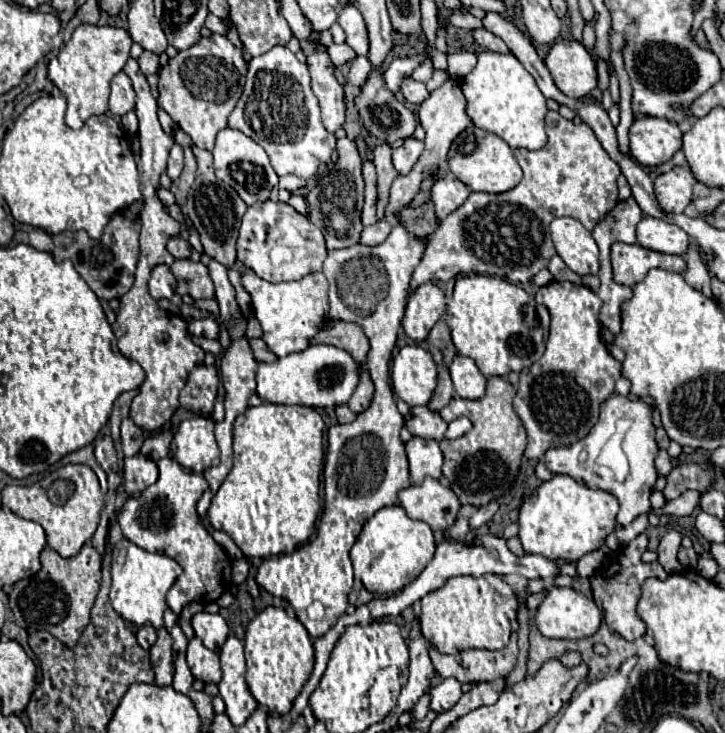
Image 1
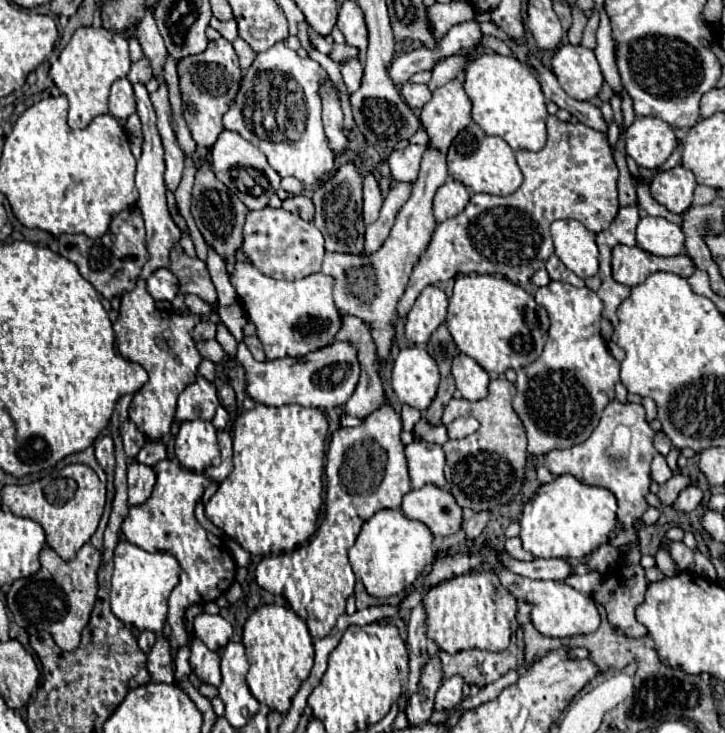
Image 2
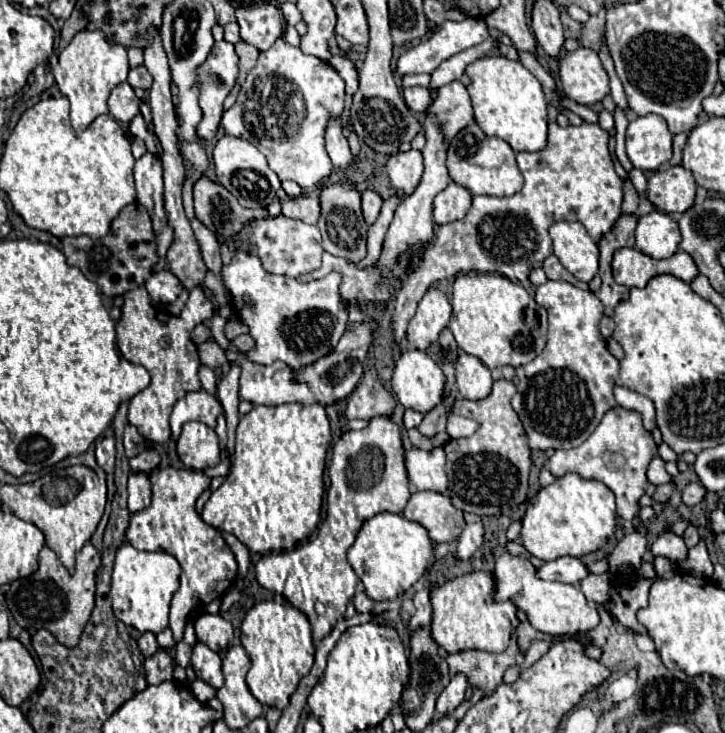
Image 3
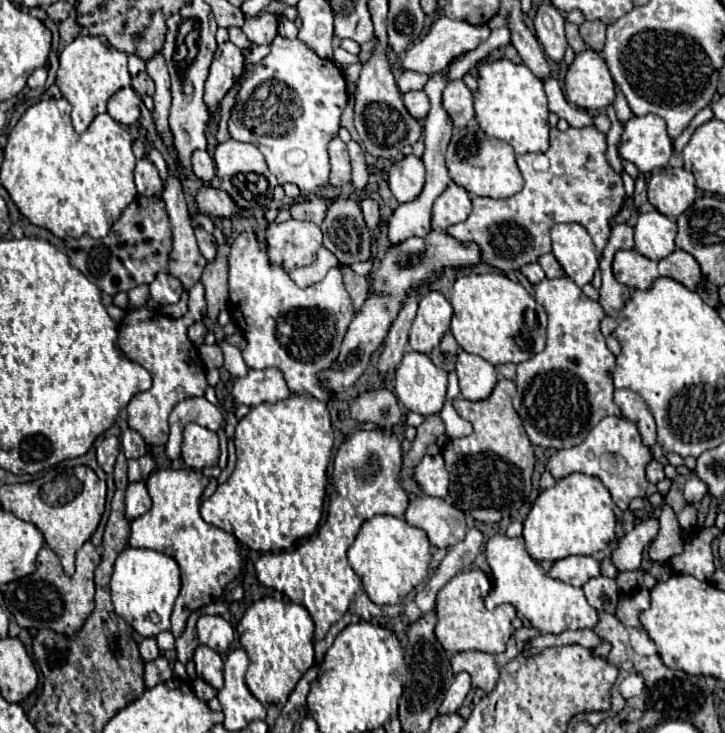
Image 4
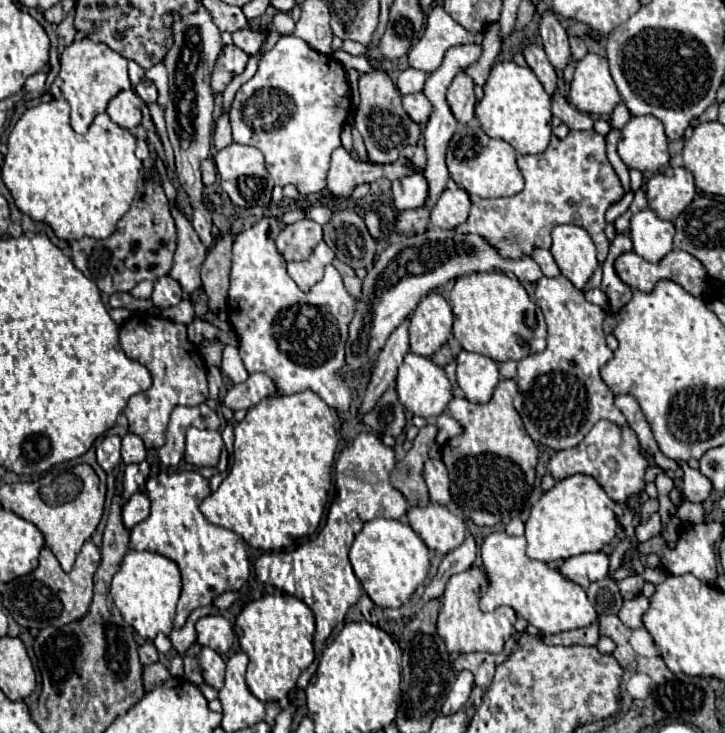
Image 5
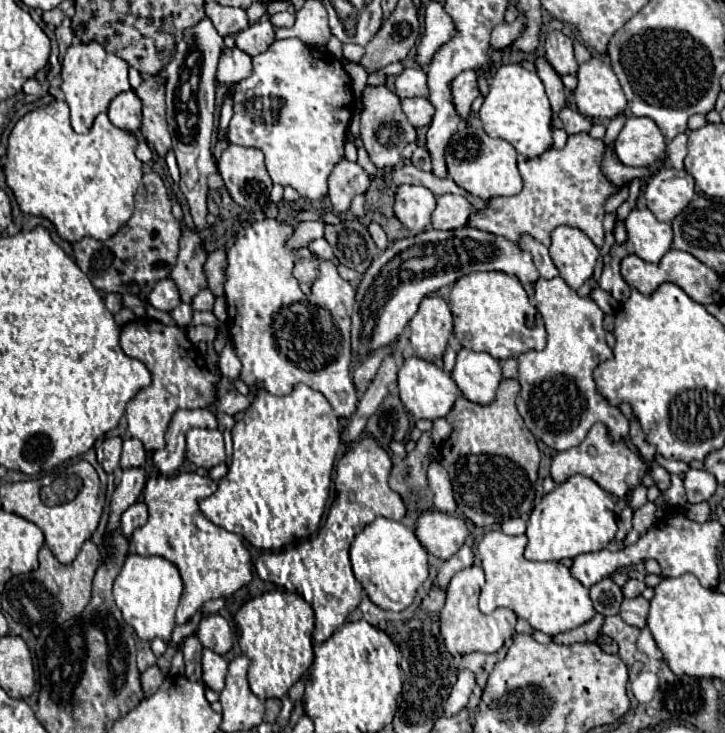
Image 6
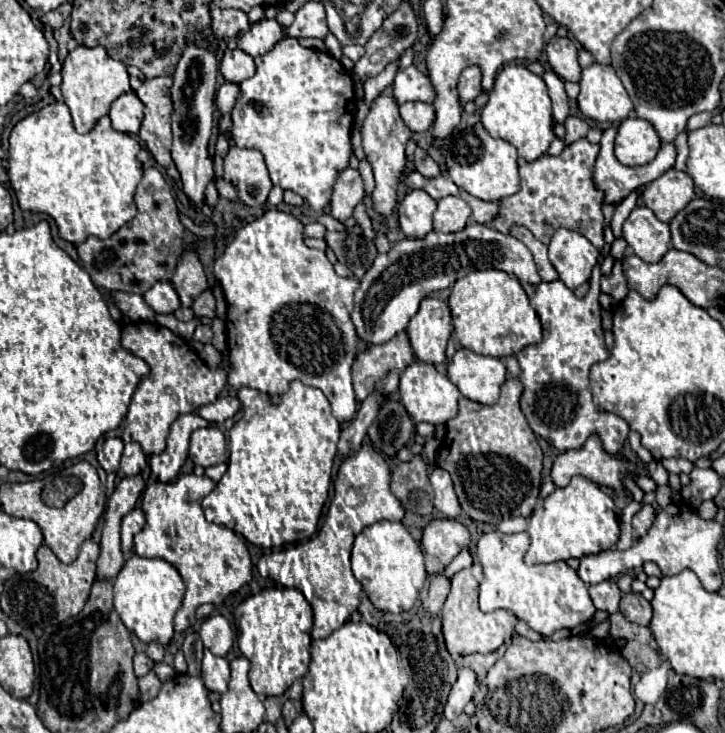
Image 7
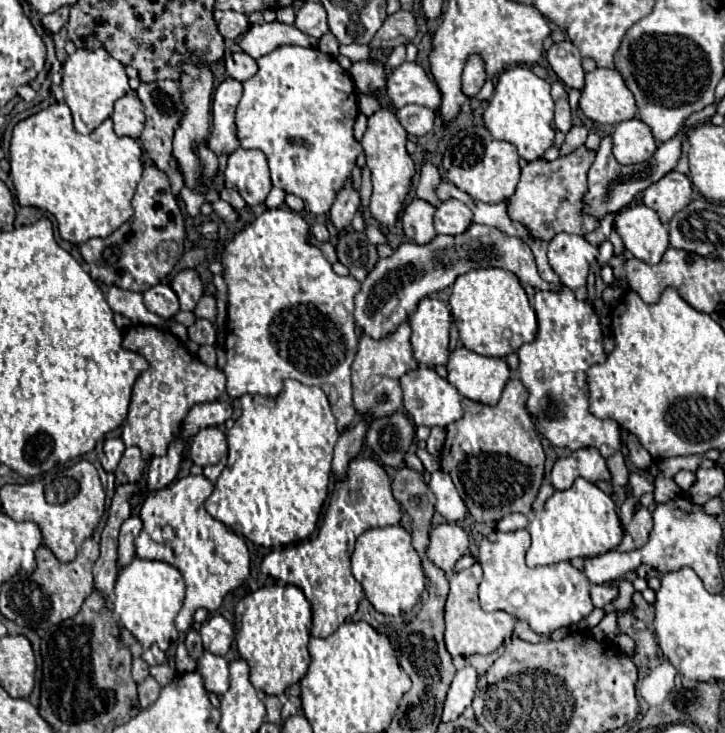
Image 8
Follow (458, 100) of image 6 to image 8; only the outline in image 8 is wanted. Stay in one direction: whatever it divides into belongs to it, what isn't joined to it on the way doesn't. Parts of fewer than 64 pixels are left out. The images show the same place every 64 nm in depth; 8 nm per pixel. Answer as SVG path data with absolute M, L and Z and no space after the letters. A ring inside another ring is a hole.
M470 56L464 72L462 72L462 92L468 98L474 98L478 94L478 90L482 88L486 80L486 72L484 72L484 62L480 56Z

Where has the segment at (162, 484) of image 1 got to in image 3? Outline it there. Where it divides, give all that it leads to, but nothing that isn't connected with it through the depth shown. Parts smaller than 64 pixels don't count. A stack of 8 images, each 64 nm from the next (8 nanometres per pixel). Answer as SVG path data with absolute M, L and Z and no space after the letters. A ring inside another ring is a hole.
M164 466L150 472L150 482L152 504L140 512L130 514L126 540L138 550L162 550L180 562L180 588L174 592L170 602L170 628L174 632L174 642L180 642L184 638L188 614L220 598L234 582L238 564L222 536L212 526L208 526L194 508L198 496L210 486L210 480L204 476L204 472Z

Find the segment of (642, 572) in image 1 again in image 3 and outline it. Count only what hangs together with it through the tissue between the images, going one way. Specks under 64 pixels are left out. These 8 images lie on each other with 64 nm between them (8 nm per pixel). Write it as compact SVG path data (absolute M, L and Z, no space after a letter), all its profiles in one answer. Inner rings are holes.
M636 574L634 578L618 580L608 590L606 608L610 610L612 618L636 634L646 634L646 628L636 620L636 612L648 604L648 590L654 580L656 578Z

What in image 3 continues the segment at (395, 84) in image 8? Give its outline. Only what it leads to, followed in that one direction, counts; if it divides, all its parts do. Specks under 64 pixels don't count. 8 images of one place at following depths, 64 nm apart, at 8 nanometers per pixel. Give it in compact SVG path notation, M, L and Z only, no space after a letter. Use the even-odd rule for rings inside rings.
M410 74L410 76L404 76L402 80L402 86L408 88L408 86L428 86L430 84L430 74Z

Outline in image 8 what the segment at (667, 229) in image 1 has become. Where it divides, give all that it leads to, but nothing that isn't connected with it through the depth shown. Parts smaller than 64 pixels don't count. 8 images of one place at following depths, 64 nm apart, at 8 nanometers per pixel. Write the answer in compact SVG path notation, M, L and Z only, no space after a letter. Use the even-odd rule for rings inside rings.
M632 204L620 212L614 226L626 250L646 264L658 264L670 246L666 226L658 220L656 212L644 204Z

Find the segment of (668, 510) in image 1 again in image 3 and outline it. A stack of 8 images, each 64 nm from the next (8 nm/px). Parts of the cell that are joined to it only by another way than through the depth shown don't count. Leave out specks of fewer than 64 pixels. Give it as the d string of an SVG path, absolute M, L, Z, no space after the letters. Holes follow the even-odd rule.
M688 484L684 488L684 492L682 492L682 502L686 506L696 506L698 502L702 502L704 494L706 494L706 488L704 486L700 486L700 484Z

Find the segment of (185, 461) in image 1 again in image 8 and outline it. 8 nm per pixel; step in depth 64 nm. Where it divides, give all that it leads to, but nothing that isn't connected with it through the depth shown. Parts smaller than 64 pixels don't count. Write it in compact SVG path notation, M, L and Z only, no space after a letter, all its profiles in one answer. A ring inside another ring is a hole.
M208 426L196 432L196 436L190 442L190 460L198 466L210 466L210 464L226 464L228 458L228 444L226 434L216 428Z

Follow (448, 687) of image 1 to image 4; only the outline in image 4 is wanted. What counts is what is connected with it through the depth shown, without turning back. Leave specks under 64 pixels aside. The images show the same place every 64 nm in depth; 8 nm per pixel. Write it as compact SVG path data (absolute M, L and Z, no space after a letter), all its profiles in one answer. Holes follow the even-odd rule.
M466 672L456 674L452 686L448 688L448 692L446 692L446 696L444 696L442 704L440 704L440 714L456 712L462 706L468 690L470 690L470 674L466 674Z

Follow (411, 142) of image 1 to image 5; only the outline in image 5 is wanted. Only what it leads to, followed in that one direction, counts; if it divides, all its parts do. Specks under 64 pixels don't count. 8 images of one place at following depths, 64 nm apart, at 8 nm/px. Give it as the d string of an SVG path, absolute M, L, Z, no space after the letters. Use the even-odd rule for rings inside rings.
M410 164L410 168L412 168L410 176L402 176L392 182L392 196L394 196L396 210L418 208L428 198L428 184L426 184L422 168L414 164Z

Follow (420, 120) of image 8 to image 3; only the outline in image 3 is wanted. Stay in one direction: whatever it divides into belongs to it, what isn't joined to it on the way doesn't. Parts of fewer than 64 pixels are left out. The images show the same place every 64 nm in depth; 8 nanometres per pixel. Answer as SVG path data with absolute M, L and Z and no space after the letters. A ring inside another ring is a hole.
M412 86L412 88L404 88L402 94L404 94L404 100L406 100L408 108L414 110L414 112L418 112L418 114L424 114L426 108L428 108L428 104L432 102L432 96L430 96L428 88Z

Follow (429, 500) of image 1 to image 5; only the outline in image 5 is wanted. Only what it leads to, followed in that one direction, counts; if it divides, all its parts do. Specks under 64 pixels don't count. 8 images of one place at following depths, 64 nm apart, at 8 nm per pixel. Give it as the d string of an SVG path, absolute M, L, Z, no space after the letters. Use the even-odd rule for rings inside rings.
M428 502L426 506L414 506L408 510L410 526L420 534L430 550L448 554L460 546L466 538L466 522L460 516L454 516L448 506Z

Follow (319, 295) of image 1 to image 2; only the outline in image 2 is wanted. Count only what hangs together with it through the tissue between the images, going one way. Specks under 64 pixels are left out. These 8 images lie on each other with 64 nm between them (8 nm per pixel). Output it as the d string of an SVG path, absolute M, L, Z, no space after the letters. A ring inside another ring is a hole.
M236 262L236 272L230 276L232 286L246 310L250 322L256 324L258 338L264 344L268 360L284 356L304 356L316 348L328 346L340 328L340 314L332 302L332 278L326 274L310 274L302 280L286 282L260 274L250 262Z

